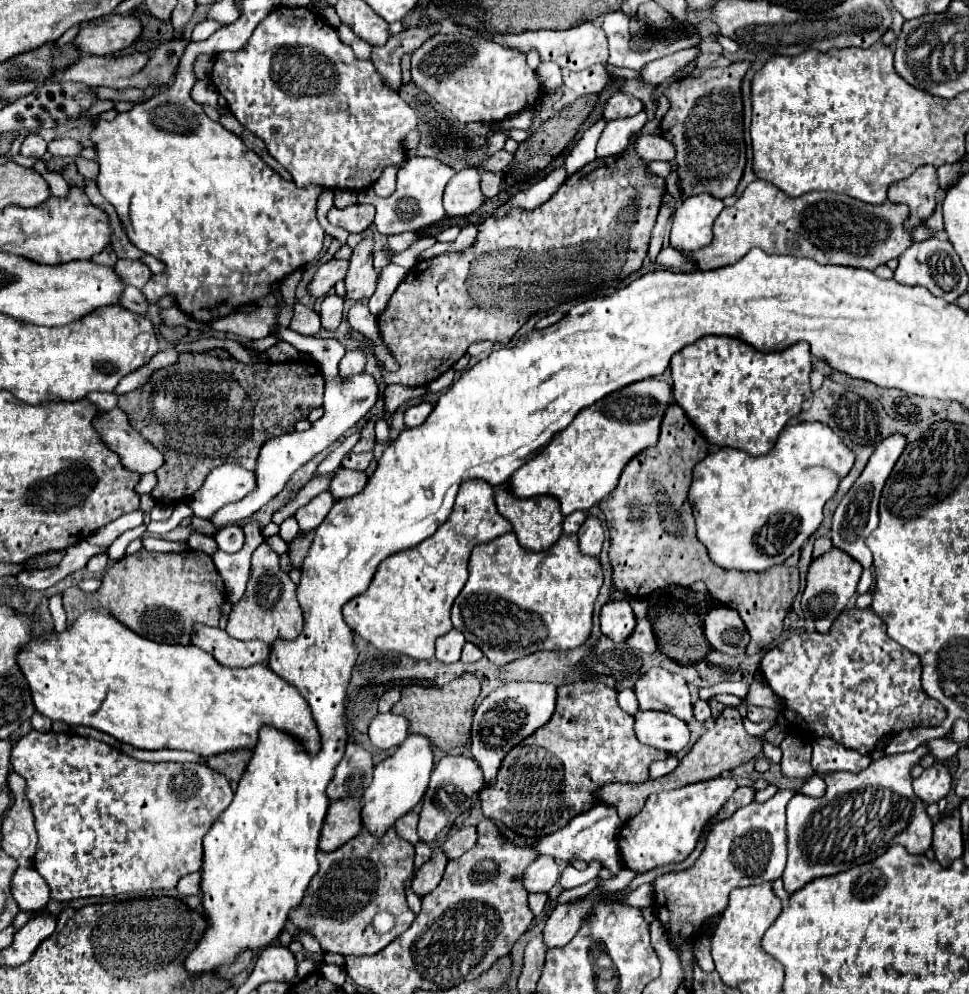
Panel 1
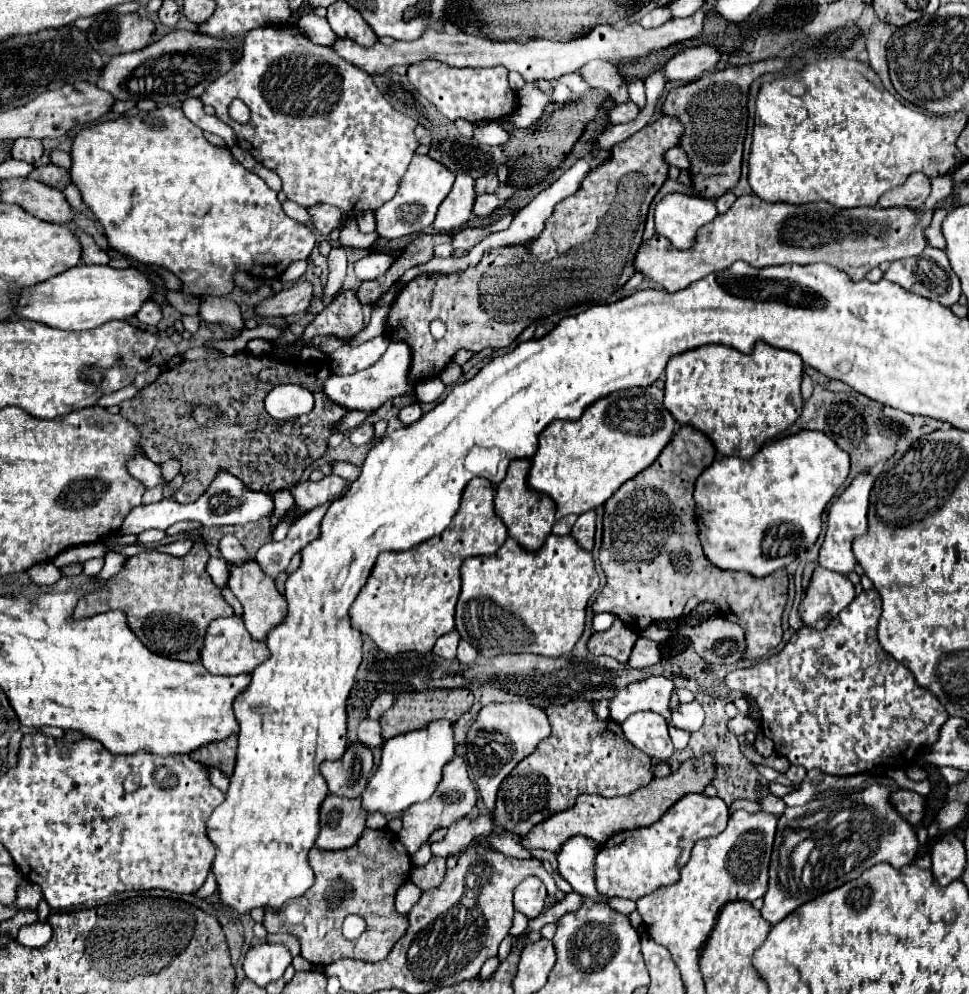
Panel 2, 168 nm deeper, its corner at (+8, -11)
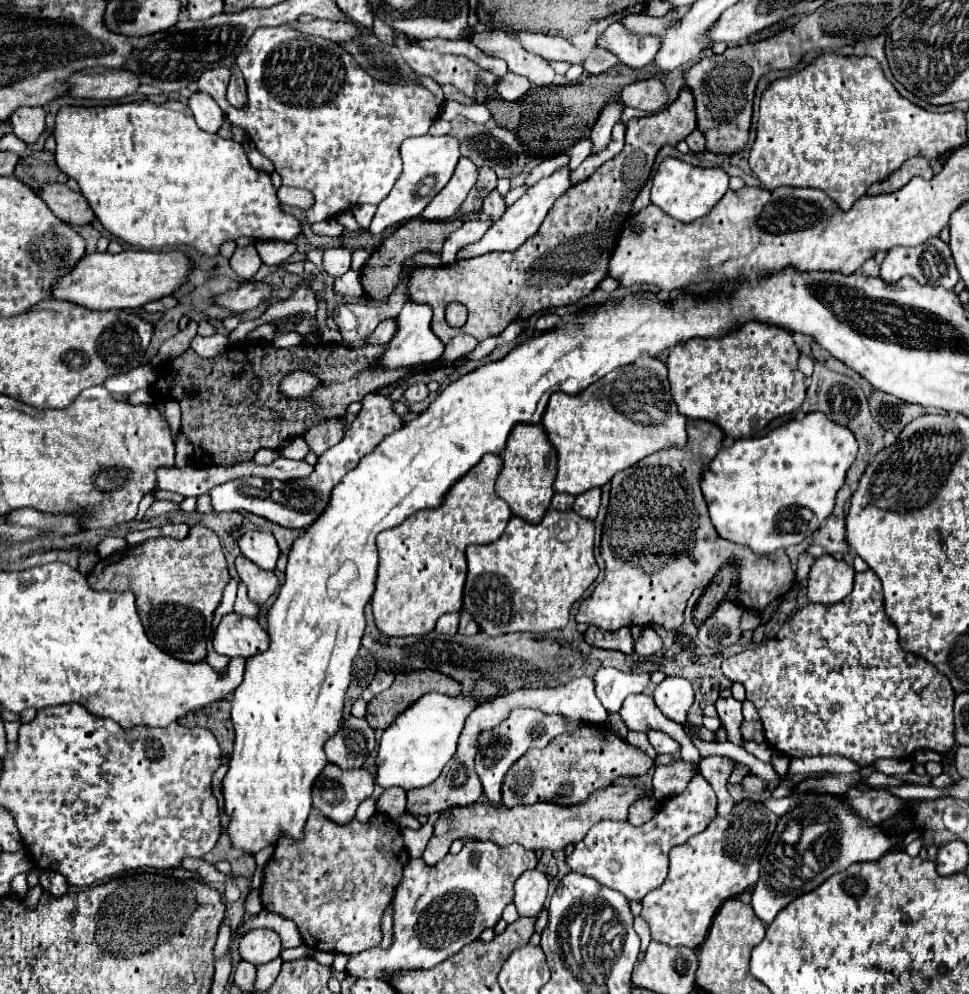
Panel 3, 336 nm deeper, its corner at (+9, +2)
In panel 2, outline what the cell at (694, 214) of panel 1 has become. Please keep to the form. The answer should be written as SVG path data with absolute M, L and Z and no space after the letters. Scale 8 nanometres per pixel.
M668 193L654 209L656 233L668 237L678 249L688 249L694 243L698 227L710 223L716 215L716 199Z

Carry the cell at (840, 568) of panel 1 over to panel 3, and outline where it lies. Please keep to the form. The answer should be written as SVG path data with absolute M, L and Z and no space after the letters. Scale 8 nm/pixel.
M831 554L817 558L809 572L807 596L815 604L837 604L853 590L855 570Z

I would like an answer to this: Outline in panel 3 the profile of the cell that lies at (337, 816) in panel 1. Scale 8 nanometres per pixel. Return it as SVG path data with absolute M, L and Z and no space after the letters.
M329 764L323 774L319 774L319 780L315 780L313 808L331 822L343 826L355 818L357 806L373 794L373 788L371 772L363 768L347 772Z

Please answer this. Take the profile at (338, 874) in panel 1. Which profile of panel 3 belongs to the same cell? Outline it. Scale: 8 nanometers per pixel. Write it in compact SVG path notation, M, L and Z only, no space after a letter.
M313 810L305 826L303 842L279 842L279 848L275 848L275 854L265 868L261 902L265 910L295 922L305 946L333 954L359 954L381 944L381 914L391 902L407 862L409 854L399 824L389 816L377 812L365 824L355 820L347 826L335 826L335 822L319 818Z

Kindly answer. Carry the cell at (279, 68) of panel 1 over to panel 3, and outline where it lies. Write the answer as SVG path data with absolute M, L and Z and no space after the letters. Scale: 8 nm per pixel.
M291 26L255 30L237 56L237 66L247 84L249 104L245 108L233 108L225 100L225 88L231 78L227 68L207 70L207 74L197 80L199 90L209 94L221 106L225 118L243 128L255 148L275 164L283 186L313 192L315 206L305 212L309 222L323 222L339 212L351 210L355 204L379 204L401 174L401 142L411 136L427 134L441 110L439 98L435 98L425 86L383 84L361 70L341 46L305 36Z

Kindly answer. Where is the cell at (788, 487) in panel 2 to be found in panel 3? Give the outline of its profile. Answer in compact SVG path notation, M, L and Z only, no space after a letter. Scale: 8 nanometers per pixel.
M811 412L761 438L741 438L721 448L701 474L711 522L721 538L743 544L759 556L801 544L831 514L835 494L857 456L851 430Z

